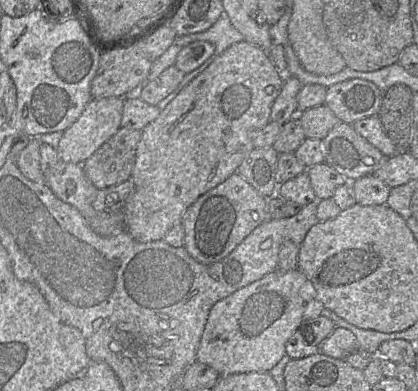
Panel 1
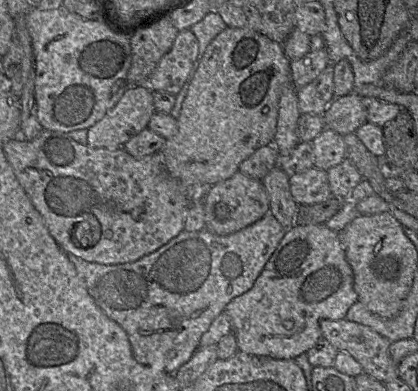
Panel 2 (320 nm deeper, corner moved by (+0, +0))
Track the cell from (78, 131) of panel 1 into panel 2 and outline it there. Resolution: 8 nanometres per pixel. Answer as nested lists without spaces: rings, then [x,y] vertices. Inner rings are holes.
[[[148,85],[130,86],[118,103],[87,129],[87,145],[92,148],[121,148],[148,128],[155,113],[152,90]]]

